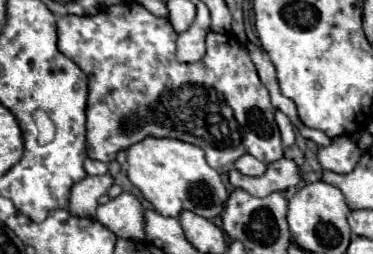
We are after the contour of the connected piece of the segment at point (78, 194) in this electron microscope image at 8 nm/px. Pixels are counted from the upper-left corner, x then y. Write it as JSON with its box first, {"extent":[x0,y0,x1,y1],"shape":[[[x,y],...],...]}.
{"extent":[68,173,114,217],"shape":[[[108,173],[98,177],[86,177],[84,181],[76,183],[70,193],[68,211],[76,217],[94,217],[98,207],[98,197],[108,193],[112,183],[114,183],[114,177]]]}

